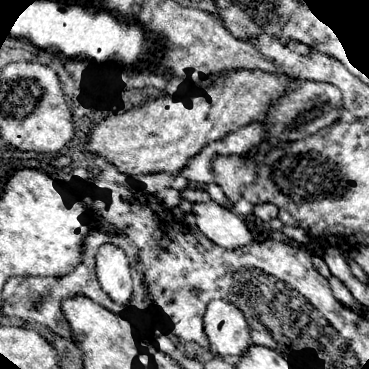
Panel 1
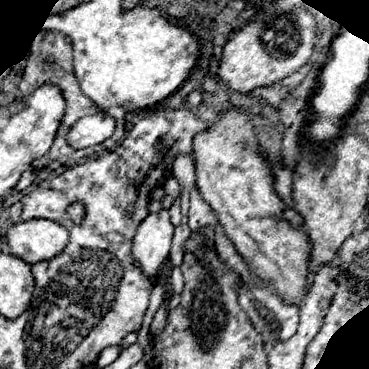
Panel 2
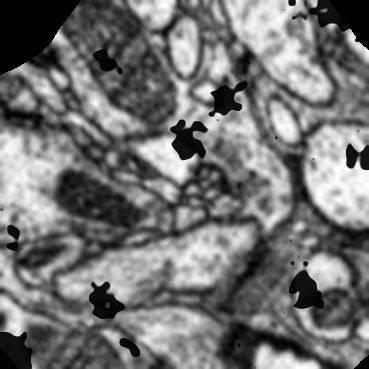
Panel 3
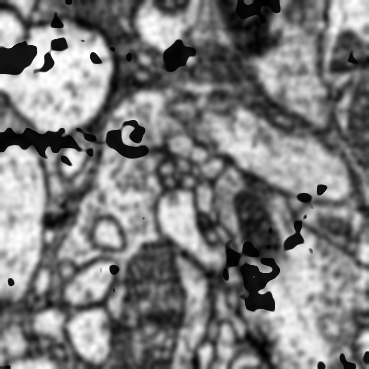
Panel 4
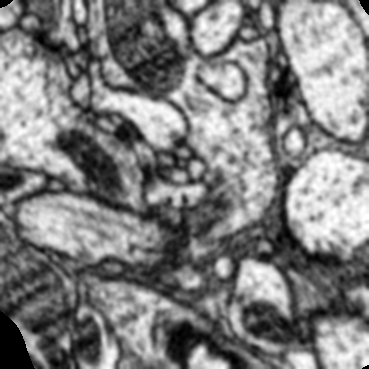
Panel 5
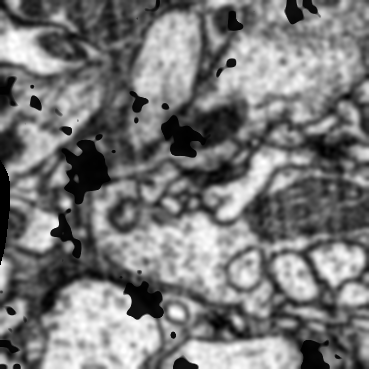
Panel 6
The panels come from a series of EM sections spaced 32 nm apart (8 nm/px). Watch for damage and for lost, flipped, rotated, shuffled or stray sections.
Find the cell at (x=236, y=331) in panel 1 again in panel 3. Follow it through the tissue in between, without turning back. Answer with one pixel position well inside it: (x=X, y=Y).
(x=183, y=40)

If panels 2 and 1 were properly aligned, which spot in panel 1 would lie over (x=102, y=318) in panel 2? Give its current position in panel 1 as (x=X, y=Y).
(x=304, y=294)

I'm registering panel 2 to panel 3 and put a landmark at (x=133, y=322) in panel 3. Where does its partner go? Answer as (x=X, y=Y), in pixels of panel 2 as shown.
(x=331, y=236)

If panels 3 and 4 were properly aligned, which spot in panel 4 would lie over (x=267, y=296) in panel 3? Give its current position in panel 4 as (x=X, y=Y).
(x=205, y=53)

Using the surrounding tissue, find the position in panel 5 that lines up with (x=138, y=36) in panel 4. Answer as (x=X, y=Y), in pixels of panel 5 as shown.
(x=279, y=267)

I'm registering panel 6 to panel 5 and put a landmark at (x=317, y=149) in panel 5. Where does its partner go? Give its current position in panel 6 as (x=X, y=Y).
(x=164, y=332)

